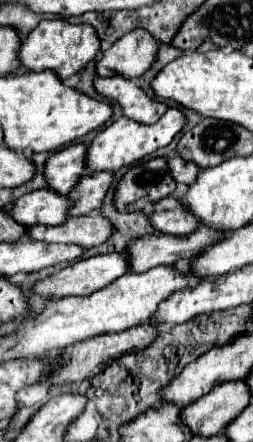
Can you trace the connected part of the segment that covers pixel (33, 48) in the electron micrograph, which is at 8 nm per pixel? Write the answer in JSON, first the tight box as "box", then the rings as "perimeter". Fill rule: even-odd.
{"box":[17,18,99,78],"perimeter":[[[63,18],[55,20],[43,20],[35,30],[29,32],[27,38],[21,38],[17,58],[21,66],[27,68],[27,72],[43,72],[53,70],[61,78],[69,78],[81,68],[85,68],[99,52],[99,38],[95,30],[89,24],[69,24]]]}

